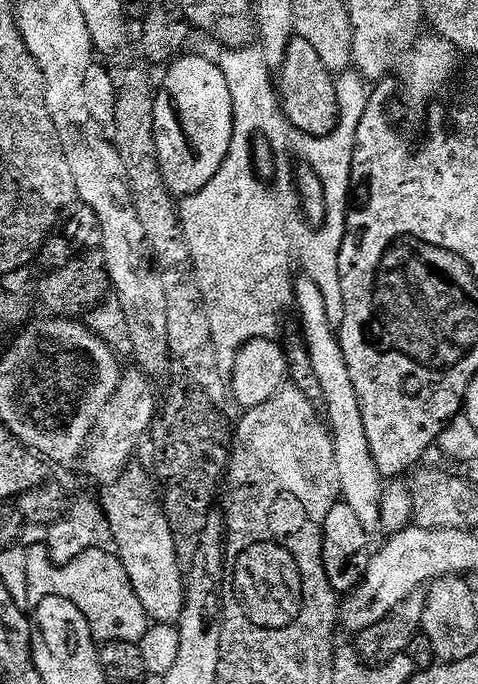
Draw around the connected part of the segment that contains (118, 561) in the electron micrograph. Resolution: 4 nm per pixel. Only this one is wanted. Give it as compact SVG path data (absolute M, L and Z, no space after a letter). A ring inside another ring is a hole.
M103 547L87 549L80 557L64 567L53 567L52 581L48 584L48 592L62 600L69 600L86 618L92 631L92 639L101 645L124 642L139 644L142 637L148 633L150 621L142 602L138 602L138 594L134 594L134 586L130 586L128 572L124 569L124 561L120 556L111 556L104 552Z

